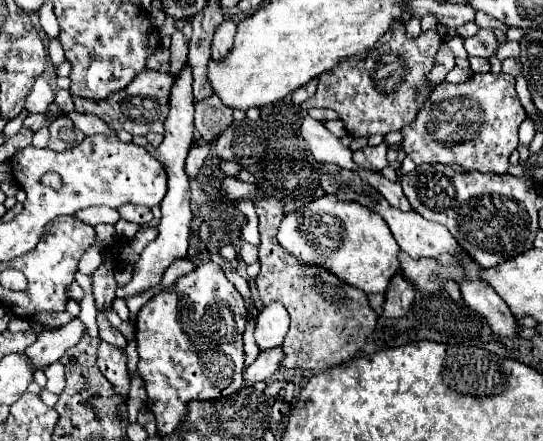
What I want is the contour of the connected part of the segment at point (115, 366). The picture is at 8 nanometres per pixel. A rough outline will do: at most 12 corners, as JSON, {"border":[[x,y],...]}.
{"border":[[102,341],[98,367],[128,399],[126,351]]}

